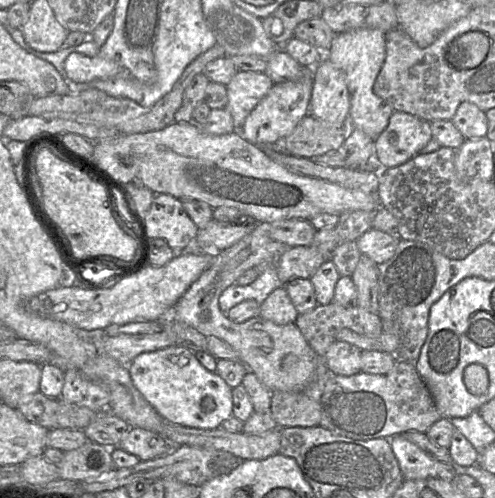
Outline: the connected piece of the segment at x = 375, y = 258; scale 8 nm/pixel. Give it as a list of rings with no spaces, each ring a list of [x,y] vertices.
[[[370,228],[357,240],[357,248],[361,255],[369,257],[377,265],[388,261],[395,253],[400,238]]]

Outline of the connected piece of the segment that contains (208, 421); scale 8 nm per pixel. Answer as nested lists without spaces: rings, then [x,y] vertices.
[[[170,346],[163,349],[158,349],[151,352],[144,352],[138,355],[128,366],[131,380],[138,391],[149,402],[149,404],[167,421],[174,424],[179,424],[185,427],[197,429],[214,429],[222,425],[222,423],[229,419],[232,415],[232,388],[216,373],[210,372],[203,367],[196,359],[195,354],[189,349],[182,346]]]

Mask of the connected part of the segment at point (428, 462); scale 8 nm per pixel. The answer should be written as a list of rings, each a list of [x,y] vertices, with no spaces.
[[[402,435],[390,438],[390,446],[405,480],[440,478],[454,481],[459,473],[460,469],[452,462],[444,463],[432,458]]]

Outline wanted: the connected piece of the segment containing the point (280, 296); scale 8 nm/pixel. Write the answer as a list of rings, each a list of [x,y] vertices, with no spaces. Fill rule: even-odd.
[[[284,286],[273,290],[260,304],[258,315],[277,325],[294,323],[298,315]]]

